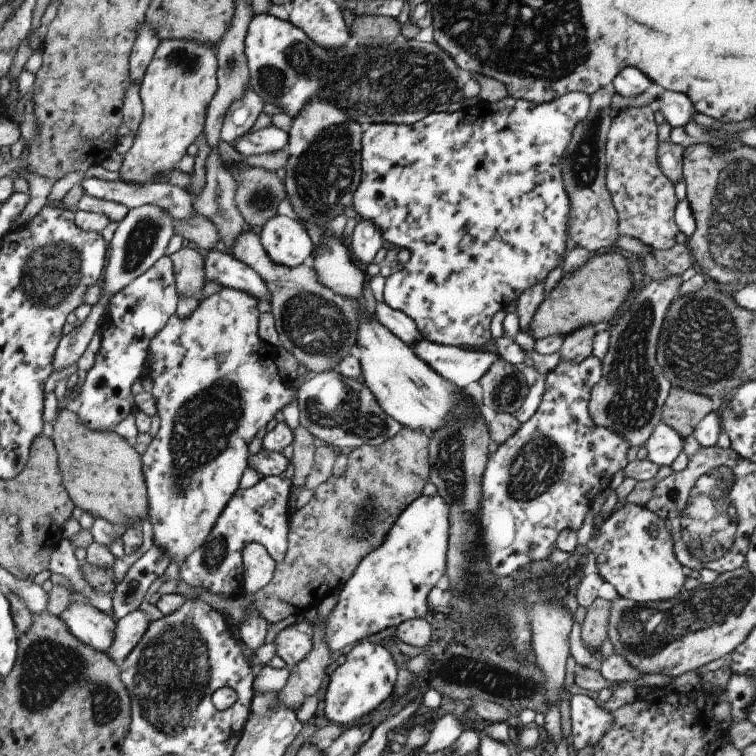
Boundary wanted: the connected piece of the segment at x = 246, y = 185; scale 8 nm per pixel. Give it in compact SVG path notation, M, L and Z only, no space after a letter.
M263 169L233 173L238 182L237 204L247 224L263 227L279 214L279 204L288 200L281 175Z

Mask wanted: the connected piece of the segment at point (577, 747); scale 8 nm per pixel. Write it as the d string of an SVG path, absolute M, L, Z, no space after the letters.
M575 695L570 700L572 746L576 752L594 746L611 728L612 711L600 708L586 695Z

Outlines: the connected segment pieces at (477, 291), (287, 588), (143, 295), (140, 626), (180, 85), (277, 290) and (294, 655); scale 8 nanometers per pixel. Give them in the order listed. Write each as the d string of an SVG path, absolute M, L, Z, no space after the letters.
M569 93L569 94L568 94L568 95L563 95L563 96L560 96L560 97L559 97L559 98L556 98L556 99L555 99L555 100L552 100L552 101L549 101L549 102L546 102L546 103L535 103L535 102L533 102L533 101L530 101L530 100L527 100L527 99L515 99L515 98L512 98L512 97L511 97L511 96L507 96L507 97L505 97L505 98L504 98L504 99L503 99L503 100L502 100L502 101L499 101L499 102L496 102L496 103L490 103L490 102L487 102L487 101L483 101L483 100L479 100L479 102L477 102L477 104L475 104L475 105L469 105L469 106L463 106L463 107L462 107L462 108L461 108L461 109L459 109L459 110L458 110L458 111L454 111L454 112L448 112L448 111L443 111L443 112L440 112L440 113L433 113L433 114L430 114L430 115L429 115L429 116L428 116L428 117L427 117L427 118L424 118L424 119L423 119L423 120L422 120L422 121L421 121L421 122L419 122L419 123L417 123L417 124L414 124L414 125L404 125L404 124L397 124L397 123L373 123L373 124L372 124L372 125L370 125L370 126L369 126L369 127L368 127L368 129L367 129L367 130L366 130L366 131L365 131L365 132L364 132L364 139L363 139L363 148L362 148L362 169L363 169L363 172L364 172L364 175L363 175L363 176L362 176L362 183L361 183L361 184L360 184L360 187L359 187L359 188L358 188L358 189L357 189L357 192L356 192L356 195L355 195L355 196L354 196L354 202L353 202L353 208L354 208L354 209L355 209L355 211L356 211L356 212L357 212L357 213L358 213L358 214L359 214L359 215L360 215L360 216L361 216L361 218L362 218L362 219L367 219L367 220L370 220L370 221L373 221L373 222L374 222L374 223L375 223L375 224L377 224L377 226L379 226L379 228L381 228L381 230L382 230L382 231L383 231L383 234L384 234L384 240L385 240L385 242L386 242L386 244L387 244L387 245L388 245L388 244L389 244L389 246L391 246L391 247L395 247L395 248L397 248L397 249L401 249L401 248L404 248L404 249L407 249L407 250L408 250L408 251L409 251L409 254L410 254L410 257L409 257L409 260L408 260L408 261L407 261L407 263L406 263L406 264L403 264L403 265L404 265L404 267L403 267L403 268L402 268L402 269L401 269L401 270L399 270L399 271L396 271L396 272L392 272L392 273L391 273L391 274L390 274L390 275L389 275L389 276L388 276L388 277L386 277L386 278L385 278L385 281L384 281L384 286L383 286L383 292L382 292L382 293L383 293L383 302L384 302L384 303L386 303L386 304L387 304L387 306L391 306L391 308L394 308L394 309L397 309L397 310L398 310L398 311L403 311L403 312L404 312L404 313L405 313L405 314L406 314L406 315L409 315L409 316L410 316L410 317L411 317L411 318L412 318L412 319L413 319L413 320L414 320L414 321L415 321L415 322L416 322L416 323L417 323L417 326L418 326L418 329L419 329L419 330L420 330L420 333L421 333L421 334L422 334L422 338L423 338L423 339L427 339L427 340L428 340L428 341L431 341L431 342L432 342L432 343L437 343L437 344L442 344L442 345L455 345L455 346L456 346L456 347L461 347L461 346L471 346L471 348L483 348L483 346L487 346L487 344L489 344L489 342L491 342L491 340L493 340L493 334L491 334L491 320L493 320L493 316L495 316L495 314L497 314L497 312L499 312L499 310L504 310L504 308L507 308L507 304L509 304L509 302L511 302L511 300L513 300L513 298L516 298L516 299L517 299L517 298L519 298L519 297L520 297L520 296L521 296L521 294L523 294L523 292L525 292L525 291L526 291L526 290L527 290L527 289L528 289L528 288L531 288L531 286L535 286L535 284L539 284L539 283L543 283L543 280L545 280L545 278L547 278L547 276L549 276L549 274L551 274L551 270L553 270L553 268L557 268L557 266L559 266L559 262L561 262L561 258L563 258L563 257L564 257L564 261L563 261L563 262L565 262L565 258L566 258L566 256L567 256L567 252L568 252L568 248L567 248L567 247L566 247L566 242L567 242L567 237L568 237L568 226L569 226L569 221L570 221L570 212L571 212L571 203L570 203L570 202L571 202L571 199L570 199L570 198L569 198L569 195L568 195L568 194L567 194L567 189L566 189L566 184L565 184L565 182L564 182L564 178L563 178L563 177L562 177L562 166L561 166L561 163L562 163L562 158L563 158L563 156L565 156L565 151L566 151L566 150L567 150L567 145L568 145L568 144L569 144L569 141L570 141L570 140L571 140L571 137L572 137L572 134L573 134L573 131L574 131L574 130L575 130L575 127L576 127L576 126L577 126L577 124L579 124L579 121L580 121L580 120L581 120L581 119L582 119L582 118L585 118L585 114L587 114L587 111L588 111L588 106L589 106L589 99L588 99L588 95L586 95L586 94L585 94L585 93Z
M403 427L403 430L395 436L395 438L389 439L387 442L383 444L377 445L370 445L366 444L360 446L359 448L354 448L348 451L348 467L347 470L341 476L335 476L334 474L329 477L327 482L324 482L314 490L312 498L310 501L300 510L295 512L291 516L290 520L290 527L291 532L289 535L289 546L288 546L288 553L285 557L285 560L282 560L276 566L276 573L274 574L273 580L265 587L263 590L256 592L255 594L247 593L242 591L237 596L233 596L230 598L215 594L209 590L201 586L190 586L186 583L183 579L169 579L166 582L161 583L160 587L158 588L157 592L163 596L166 594L170 594L175 592L175 594L183 594L186 597L190 597L191 599L201 599L205 601L207 604L210 604L214 609L218 611L222 611L223 613L233 615L234 624L240 628L240 624L244 621L246 617L247 611L259 611L268 621L272 622L279 622L279 620L283 620L283 618L289 618L291 614L299 615L301 612L304 612L305 608L313 608L313 606L319 606L321 602L323 602L323 598L327 598L331 596L333 592L341 592L344 589L344 586L349 582L349 579L355 574L357 567L360 566L361 563L364 562L365 558L372 554L373 551L376 550L377 547L380 547L384 540L387 539L388 532L392 530L392 526L396 524L399 520L401 513L412 503L417 500L421 495L424 494L424 488L427 486L427 483L430 482L430 476L432 472L432 462L430 460L430 444L432 443L430 433L425 430L409 427Z
M169 255L159 259L145 274L120 290L113 298L101 325L101 343L94 365L87 372L76 409L80 419L96 431L111 431L136 411L131 386L141 379L147 366L150 344L175 315L179 304L174 262Z
M135 609L130 615L119 620L115 642L109 650L109 656L115 660L125 660L135 650L137 643L149 630L153 621L147 618L147 612Z
M165 39L161 41L152 63L140 86L144 104L144 119L139 134L134 135L128 152L123 156L119 174L121 179L134 183L159 182L160 176L177 170L179 160L187 154L187 148L204 132L208 108L218 91L219 56L217 47L193 39Z
M242 232L235 241L232 253L252 266L271 286L272 313L281 342L290 353L315 374L335 369L345 356L355 353L360 330L361 304L326 287L320 274L310 264L288 267L269 258L260 235Z
M297 624L281 629L275 638L278 656L292 668L307 658L314 645L313 636L307 635Z

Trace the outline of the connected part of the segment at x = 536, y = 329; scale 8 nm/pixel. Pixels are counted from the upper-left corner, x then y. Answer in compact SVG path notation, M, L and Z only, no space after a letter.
M608 251L607 254L595 254L585 261L584 267L564 275L554 286L538 306L530 324L529 334L534 339L547 338L553 334L567 336L585 326L608 321L611 316L615 316L617 308L629 294L629 288L631 278L625 258L612 251Z

